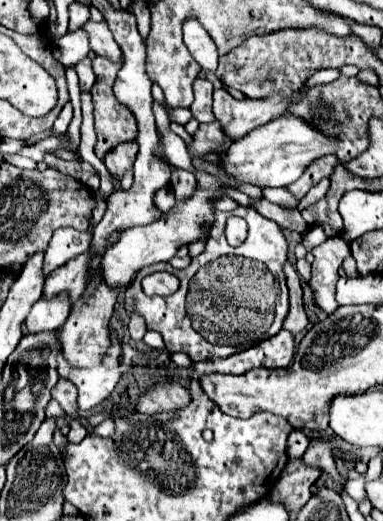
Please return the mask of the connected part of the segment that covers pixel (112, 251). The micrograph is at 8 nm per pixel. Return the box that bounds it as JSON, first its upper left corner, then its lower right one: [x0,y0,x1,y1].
[101,171,229,289]

